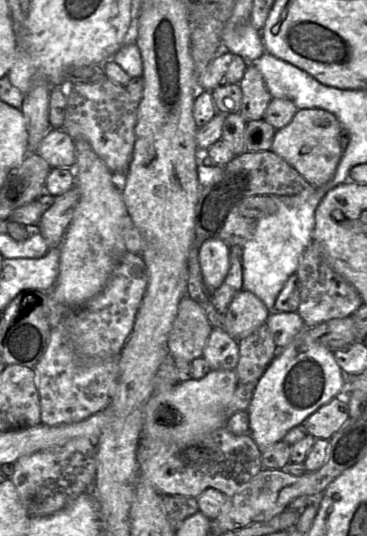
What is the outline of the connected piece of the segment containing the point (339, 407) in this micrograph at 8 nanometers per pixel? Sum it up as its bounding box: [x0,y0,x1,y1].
[305,396,348,439]

